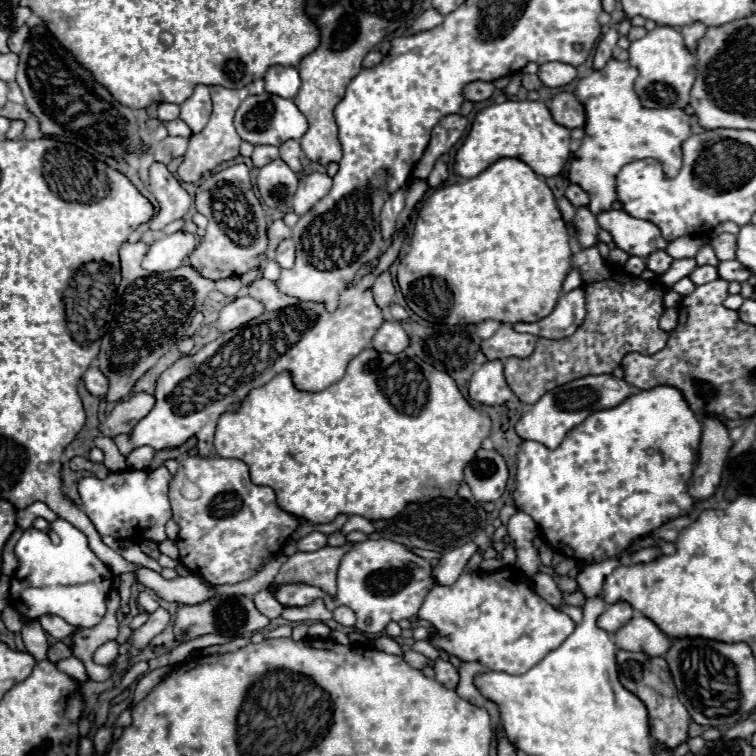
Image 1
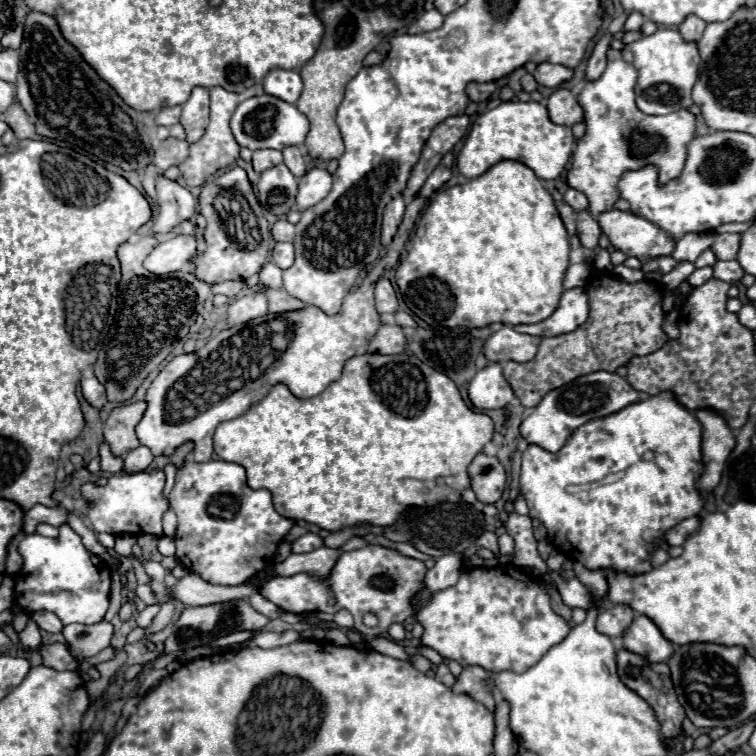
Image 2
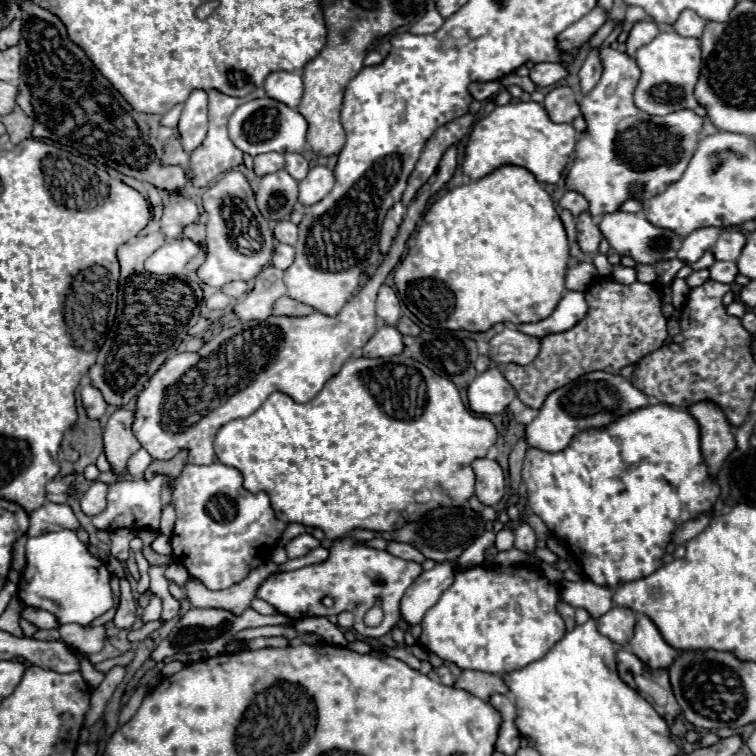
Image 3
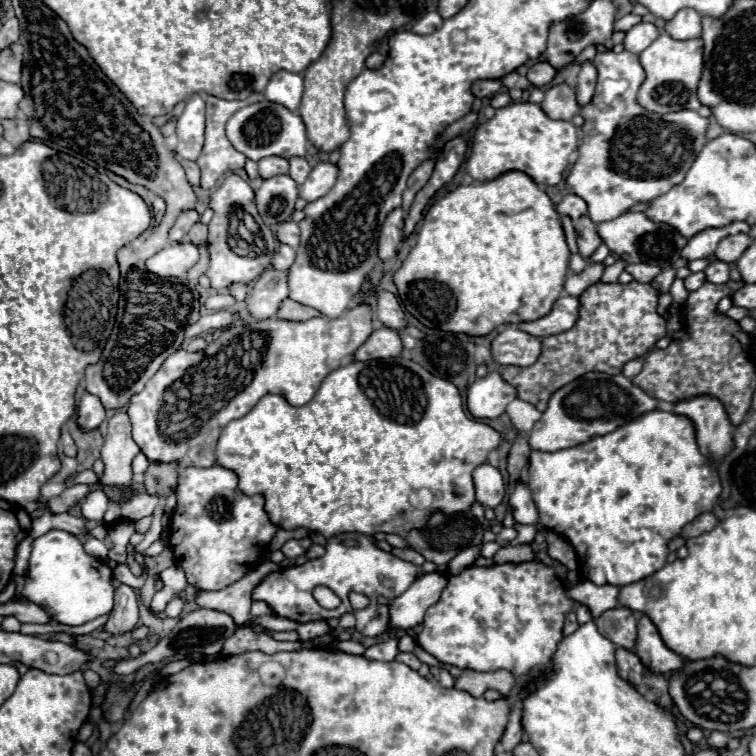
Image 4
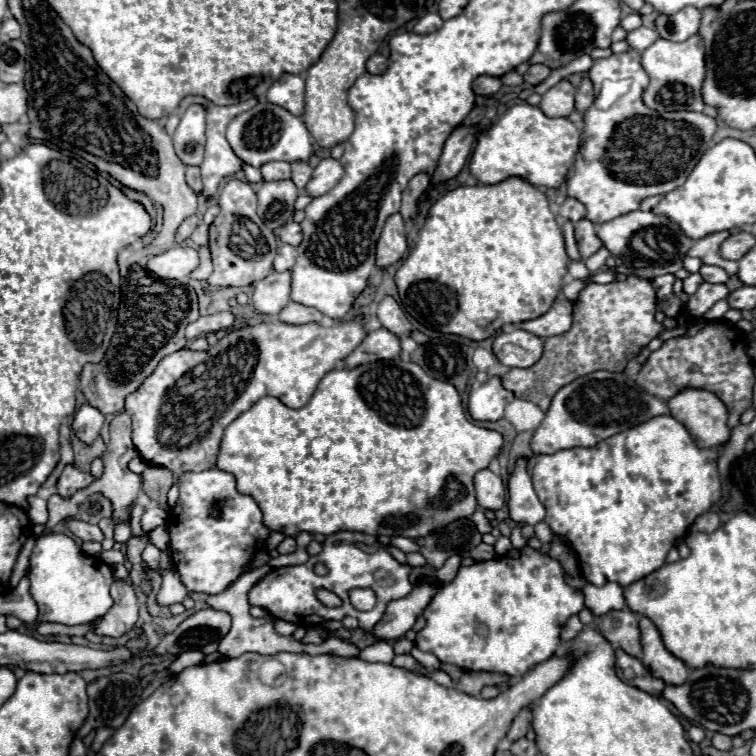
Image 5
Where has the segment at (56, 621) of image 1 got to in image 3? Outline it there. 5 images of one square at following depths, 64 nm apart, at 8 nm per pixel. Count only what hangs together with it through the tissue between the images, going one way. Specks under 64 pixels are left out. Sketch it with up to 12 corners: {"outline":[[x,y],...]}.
{"outline":[[24,606],[20,618],[38,628],[56,628],[54,614]]}

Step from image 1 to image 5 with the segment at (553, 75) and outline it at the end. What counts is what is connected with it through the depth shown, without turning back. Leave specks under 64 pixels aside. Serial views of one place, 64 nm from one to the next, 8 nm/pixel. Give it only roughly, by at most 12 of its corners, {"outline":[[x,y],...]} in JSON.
{"outline":[[530,64],[524,74],[528,86],[538,84],[550,74],[544,64]]}

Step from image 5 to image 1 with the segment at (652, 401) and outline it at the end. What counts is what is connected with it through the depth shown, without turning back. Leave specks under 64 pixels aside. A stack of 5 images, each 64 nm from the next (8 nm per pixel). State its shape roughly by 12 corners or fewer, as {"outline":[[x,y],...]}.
{"outline":[[584,376],[546,392],[516,424],[554,450],[590,414],[616,408],[632,386]]}

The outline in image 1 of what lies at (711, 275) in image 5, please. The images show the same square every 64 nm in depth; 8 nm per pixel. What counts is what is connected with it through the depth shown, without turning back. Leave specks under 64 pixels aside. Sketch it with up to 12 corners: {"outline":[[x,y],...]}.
{"outline":[[738,260],[720,262],[718,276],[726,282],[746,282],[752,272]]}

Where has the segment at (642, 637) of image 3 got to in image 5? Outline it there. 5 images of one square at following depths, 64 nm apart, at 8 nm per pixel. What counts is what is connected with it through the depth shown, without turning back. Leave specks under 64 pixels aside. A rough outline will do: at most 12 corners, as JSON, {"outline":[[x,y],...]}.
{"outline":[[640,618],[642,664],[664,684],[682,686],[686,664],[666,650],[658,628]]}

